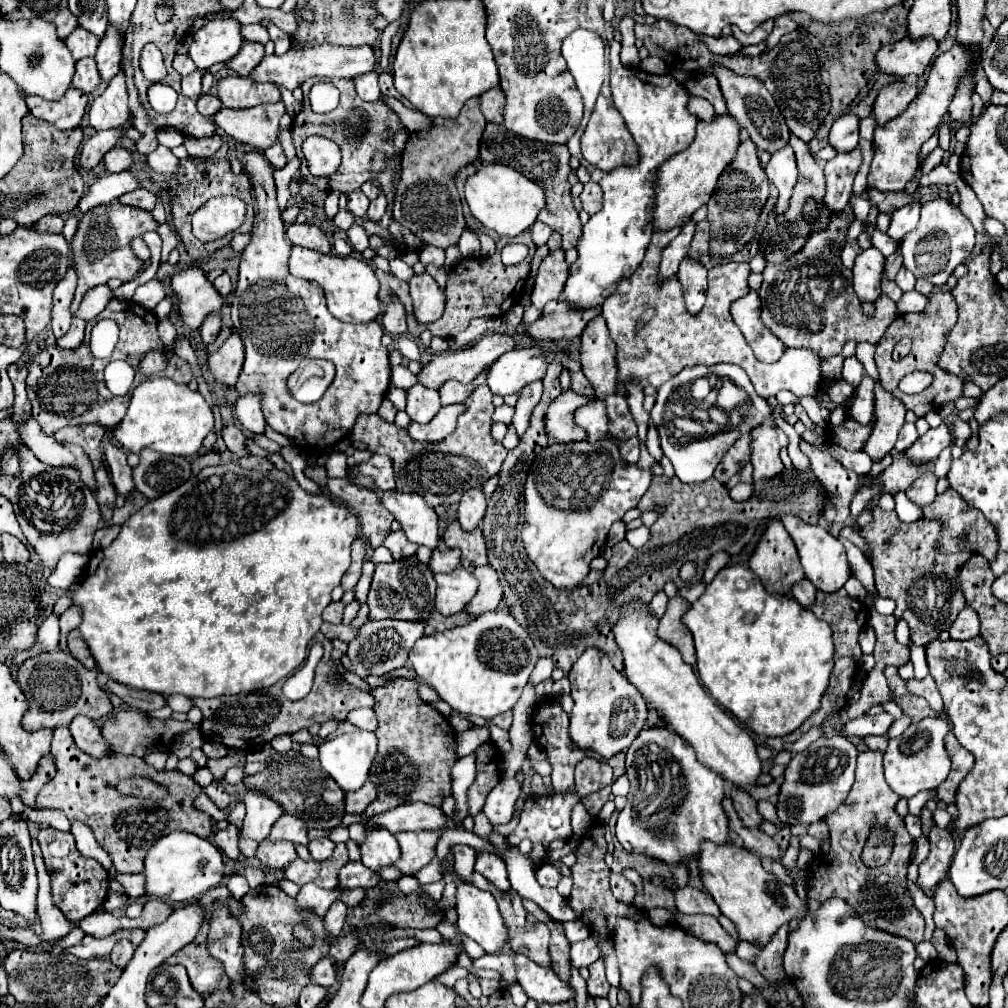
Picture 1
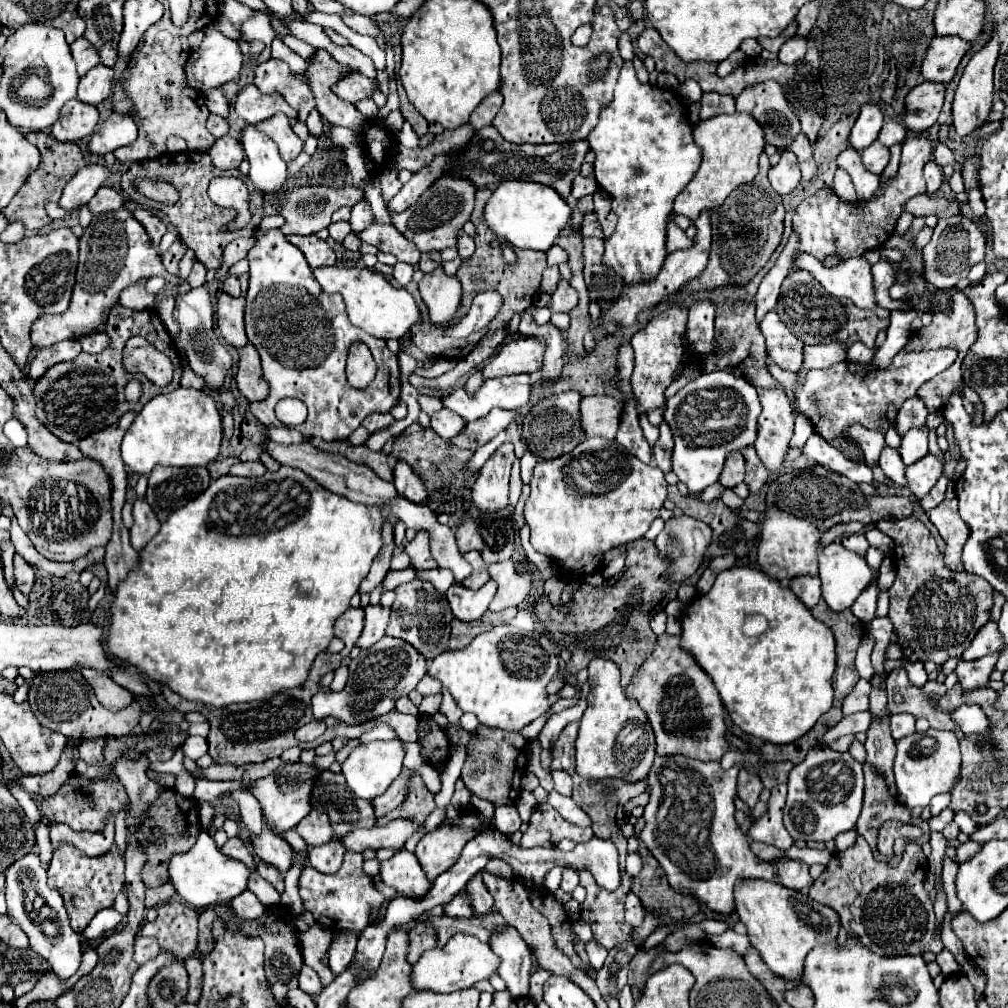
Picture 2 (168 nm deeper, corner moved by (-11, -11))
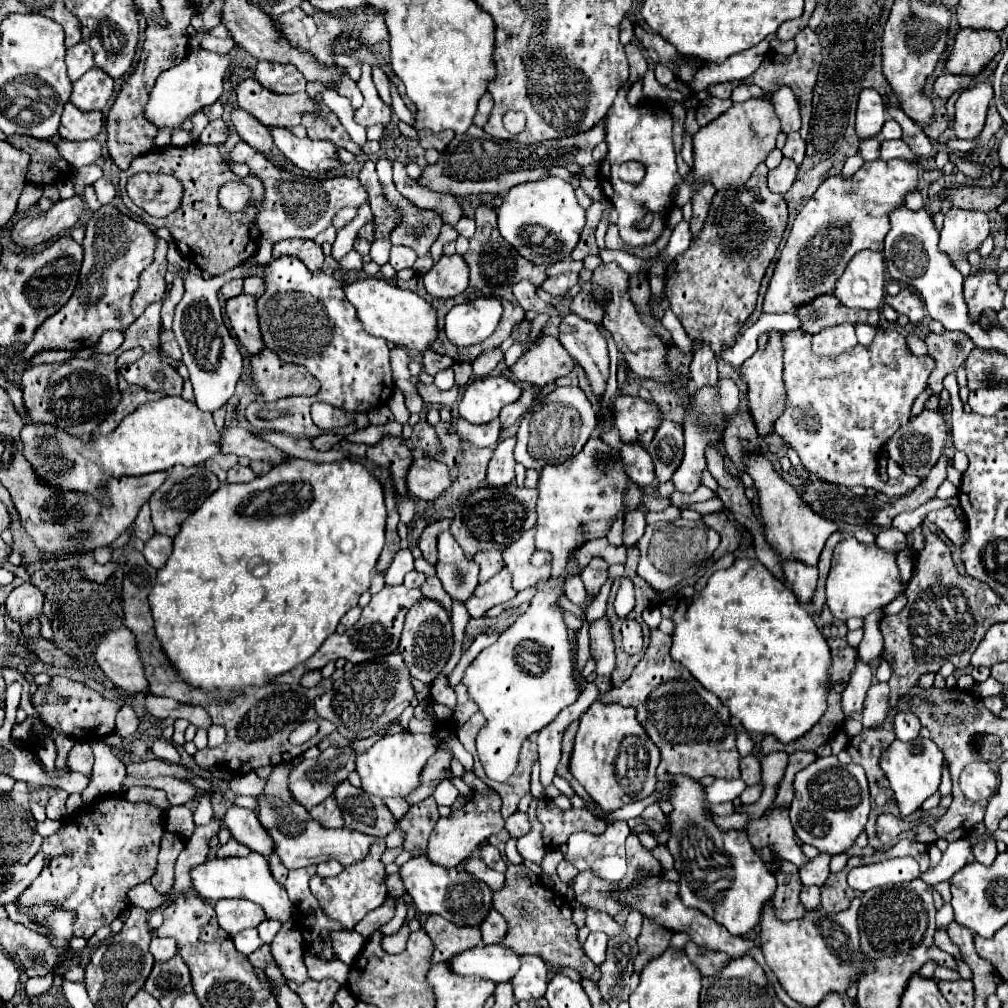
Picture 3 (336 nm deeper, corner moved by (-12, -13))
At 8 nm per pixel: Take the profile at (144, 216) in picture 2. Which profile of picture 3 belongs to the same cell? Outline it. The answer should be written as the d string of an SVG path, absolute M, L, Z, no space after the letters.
M158 239L156 259L140 275L138 291L132 297L132 313L136 317L140 317L150 303L164 299L164 293L166 293L166 283L164 283L164 275L166 275L166 251L168 251L168 243L164 239Z

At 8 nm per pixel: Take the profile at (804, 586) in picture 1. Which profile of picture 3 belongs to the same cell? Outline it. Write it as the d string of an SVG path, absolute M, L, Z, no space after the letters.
M786 557L784 559L784 575L786 575L786 585L794 591L798 601L802 605L806 605L814 595L818 569L802 563L800 559Z

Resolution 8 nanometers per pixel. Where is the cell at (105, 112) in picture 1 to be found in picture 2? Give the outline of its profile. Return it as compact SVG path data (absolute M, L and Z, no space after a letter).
M111 113L95 131L87 143L87 149L95 155L105 155L109 151L131 145L137 139L137 123L131 115Z

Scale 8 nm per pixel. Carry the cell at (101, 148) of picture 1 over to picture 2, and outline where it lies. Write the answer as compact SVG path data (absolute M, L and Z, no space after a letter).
M85 165L83 169L79 169L75 173L75 177L65 185L63 195L59 205L63 209L77 209L85 203L91 201L91 197L97 193L99 187L103 187L103 183L111 177L111 171L107 165Z

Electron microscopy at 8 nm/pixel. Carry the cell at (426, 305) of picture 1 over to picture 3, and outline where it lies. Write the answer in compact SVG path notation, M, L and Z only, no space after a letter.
M444 255L424 275L426 291L434 297L456 297L468 287L468 263L462 255Z

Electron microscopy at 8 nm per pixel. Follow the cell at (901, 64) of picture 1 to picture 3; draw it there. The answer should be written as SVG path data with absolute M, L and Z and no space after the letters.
M962 29L956 47L948 57L946 71L960 75L978 75L1000 51L1000 35L996 31Z

